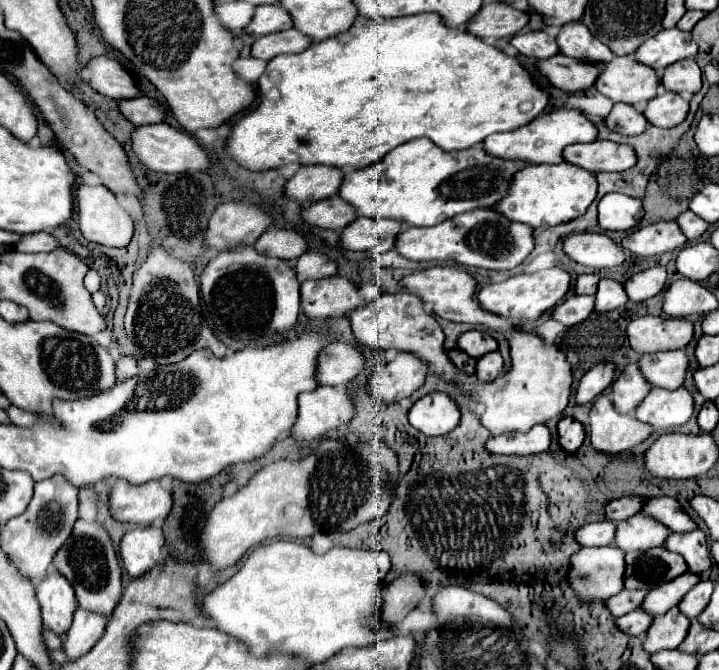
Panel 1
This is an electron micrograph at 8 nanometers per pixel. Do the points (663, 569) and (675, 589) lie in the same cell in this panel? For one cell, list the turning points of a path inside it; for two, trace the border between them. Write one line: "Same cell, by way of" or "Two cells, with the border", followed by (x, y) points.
Two cells, with the border (648, 591), (661, 584), (666, 584), (669, 580), (674, 580), (677, 576), (682, 576), (687, 571)

